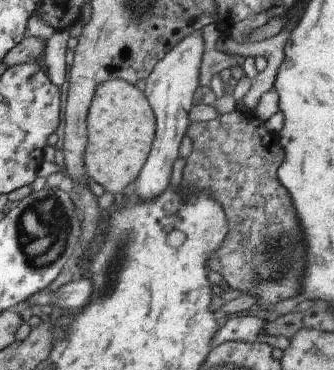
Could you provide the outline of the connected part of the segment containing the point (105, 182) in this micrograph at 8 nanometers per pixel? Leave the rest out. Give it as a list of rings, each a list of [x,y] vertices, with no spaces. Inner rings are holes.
[[[121,77],[106,80],[95,87],[87,123],[84,171],[111,194],[127,193],[141,172],[156,131],[156,118],[144,92]]]

